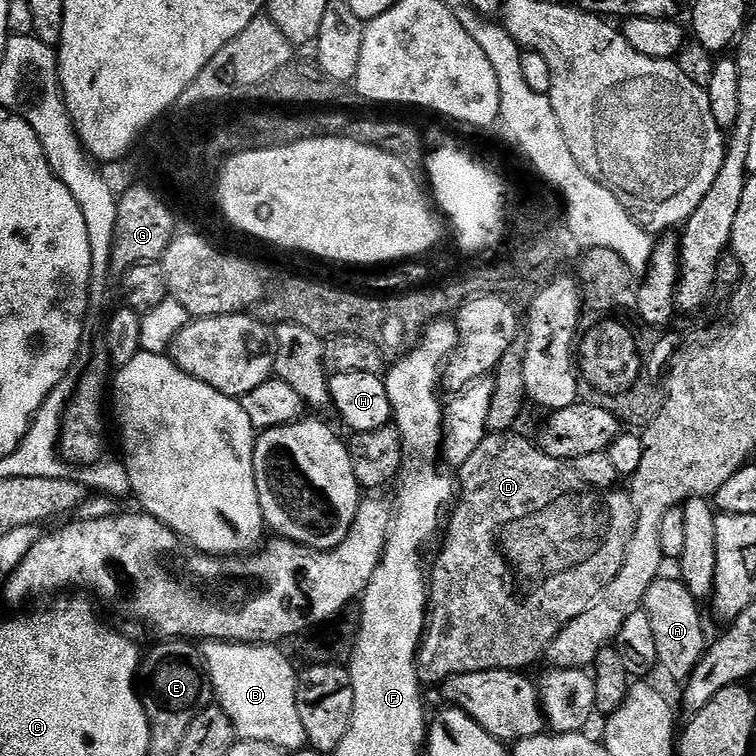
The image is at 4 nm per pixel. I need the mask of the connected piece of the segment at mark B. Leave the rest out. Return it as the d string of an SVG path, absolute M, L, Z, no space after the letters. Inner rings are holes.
M210 640L203 645L202 657L215 703L228 715L230 722L234 722L237 737L240 740L268 742L270 746L278 746L285 754L296 754L308 743L306 730L302 730L302 718L298 718L298 668L280 650L270 644L234 644L230 640Z

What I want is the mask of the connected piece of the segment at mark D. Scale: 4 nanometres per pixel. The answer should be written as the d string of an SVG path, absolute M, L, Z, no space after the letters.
M515 431L510 432L493 432L484 441L482 446L478 446L478 450L474 450L474 454L470 454L470 458L466 461L463 468L458 472L458 499L455 501L454 507L451 509L450 515L446 520L446 528L448 524L448 533L444 536L444 545L440 548L440 553L436 556L436 561L430 564L430 583L428 586L428 607L430 611L426 616L426 631L422 637L422 643L418 651L418 671L420 673L421 685L436 684L443 685L445 680L458 674L470 674L471 672L485 672L486 670L498 670L506 668L509 670L528 670L528 667L535 662L536 659L543 657L547 653L550 642L554 642L554 638L567 624L574 622L574 618L578 618L578 614L582 614L592 605L598 598L598 594L602 594L602 590L606 590L606 586L610 586L610 582L614 582L614 578L622 570L622 562L626 558L626 550L630 546L630 542L634 538L634 530L636 529L636 507L632 501L631 495L627 491L621 490L597 490L590 487L586 482L582 482L582 478L578 478L575 467L571 463L555 460L550 458L544 452L540 451L535 443L532 444L524 436L516 436Z

